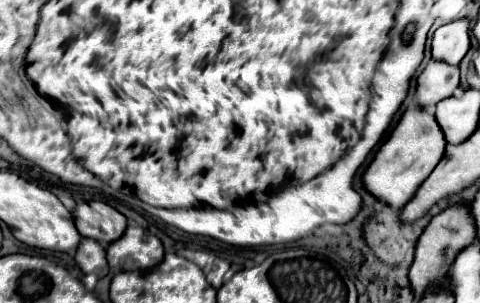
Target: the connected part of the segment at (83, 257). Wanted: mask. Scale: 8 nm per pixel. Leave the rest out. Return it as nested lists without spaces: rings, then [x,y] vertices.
[[[82,237],[78,249],[76,249],[76,255],[74,255],[78,267],[84,271],[84,273],[106,273],[108,271],[108,263],[106,263],[106,251],[104,247],[98,243],[98,241],[92,241],[92,239],[86,239]]]

